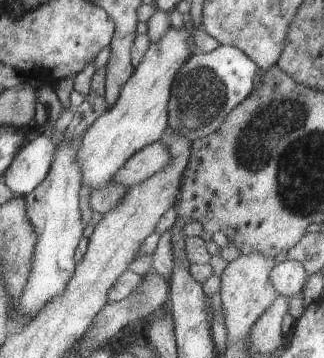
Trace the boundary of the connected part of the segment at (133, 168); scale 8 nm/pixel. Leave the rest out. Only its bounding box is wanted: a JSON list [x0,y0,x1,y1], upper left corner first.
[114,141,172,188]

